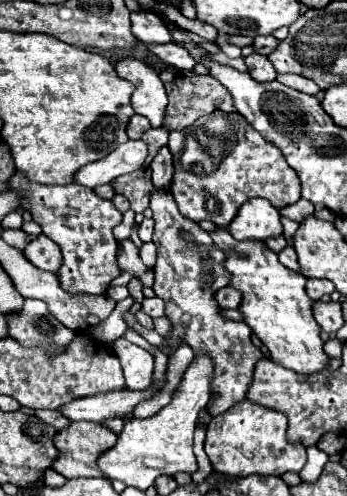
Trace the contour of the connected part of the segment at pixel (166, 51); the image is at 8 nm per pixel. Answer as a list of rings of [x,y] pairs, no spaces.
[[[177,44],[151,46],[149,52],[153,52],[157,58],[161,58],[163,62],[167,62],[169,66],[173,66],[177,70],[191,70],[195,66],[195,60],[191,58],[191,54],[187,54],[187,50],[183,50]]]

